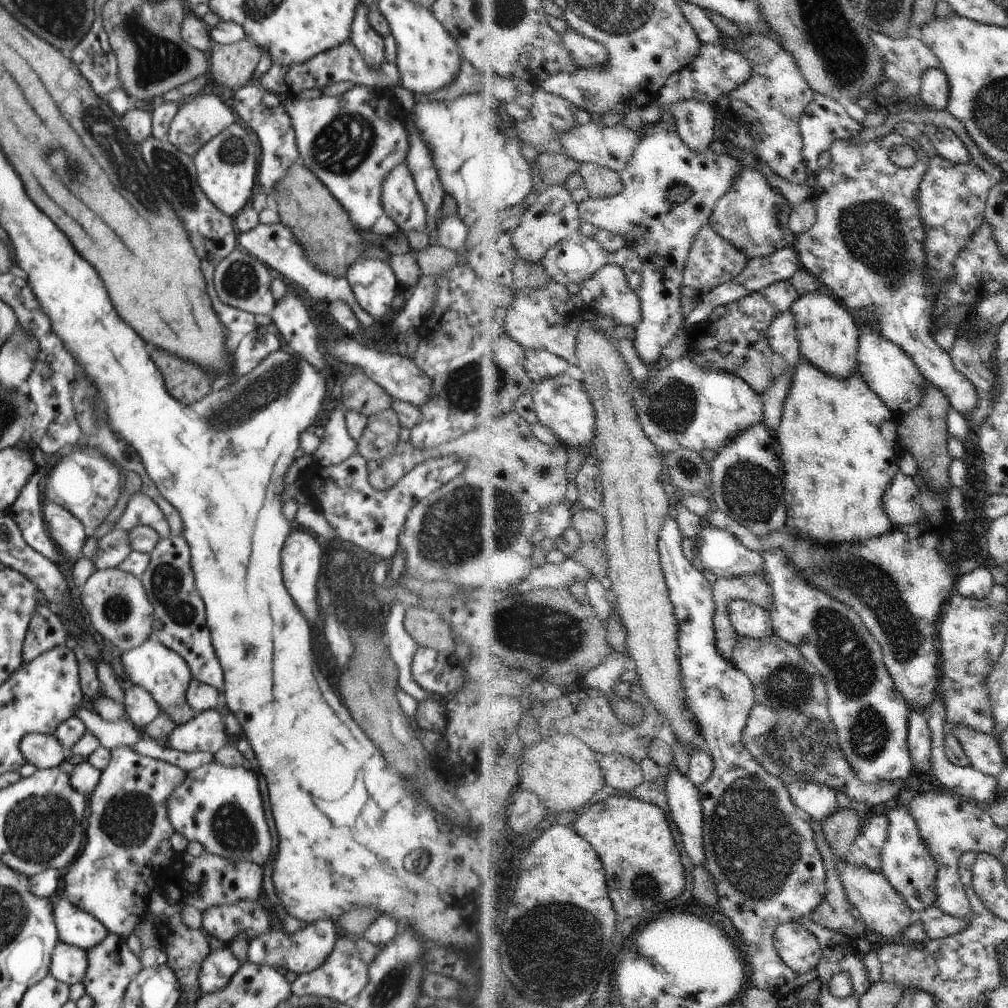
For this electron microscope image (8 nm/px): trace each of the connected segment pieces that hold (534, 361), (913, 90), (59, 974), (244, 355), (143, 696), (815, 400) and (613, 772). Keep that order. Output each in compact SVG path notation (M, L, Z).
M530 349L527 352L527 370L535 383L566 373L571 366L566 358L547 349Z
M871 32L876 47L885 55L885 79L897 85L896 96L910 98L921 95L923 75L931 67L940 67L938 58L926 47L920 36L913 35L906 39Z
M59 941L52 952L49 973L66 985L81 983L87 968L87 952Z
M257 327L250 334L246 334L234 354L234 374L244 376L252 372L272 352L284 348L278 334L272 328Z
M133 685L123 692L123 706L132 725L143 730L161 712L154 698L140 686Z
M802 359L802 362L796 366L795 370L795 378L796 380L793 381L794 390L792 390L792 394L790 394L790 402L786 404L786 418L784 418L784 422L782 422L782 430L778 430L776 432L777 438L780 438L780 444L782 444L782 459L784 462L784 478L785 480L785 500L787 503L787 510L788 510L788 523L787 528L792 531L795 535L804 535L808 537L809 539L814 539L815 541L818 541L821 545L833 545L834 543L842 543L842 542L857 542L860 541L866 541L870 538L877 538L878 536L887 534L888 532L891 532L896 527L892 520L890 520L889 515L886 514L886 510L884 507L883 499L885 498L886 492L893 486L894 480L897 478L897 475L901 472L901 464L899 463L900 455L898 454L897 448L894 447L894 442L898 440L899 437L899 430L900 430L900 424L901 419L897 417L897 415L887 406L887 403L884 402L884 400L881 398L880 395L877 394L876 391L873 390L872 387L870 387L869 382L865 378L865 376L862 374L861 369L860 373L855 373L852 378L848 378L848 380L838 380L838 377L836 375L830 375L827 374L824 370L821 370L820 367L815 366L812 362L809 362L806 359Z
M620 754L606 755L601 763L608 785L620 792L632 793L645 784L645 771L640 763Z

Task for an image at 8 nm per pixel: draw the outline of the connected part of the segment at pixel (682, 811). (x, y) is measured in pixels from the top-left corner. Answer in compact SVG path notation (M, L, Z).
M672 766L669 783L671 813L680 830L684 845L696 866L707 866L705 813L702 792L686 773Z

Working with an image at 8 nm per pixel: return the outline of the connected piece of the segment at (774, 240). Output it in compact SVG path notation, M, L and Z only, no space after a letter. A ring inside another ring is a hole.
M743 168L731 190L718 202L711 226L725 238L733 241L748 257L770 257L780 250L796 246L797 235L790 230L793 204L774 189L770 180L756 168Z

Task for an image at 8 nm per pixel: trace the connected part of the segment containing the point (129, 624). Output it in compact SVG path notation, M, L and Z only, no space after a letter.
M115 567L94 572L81 588L89 624L99 639L106 639L120 651L126 651L152 637L153 607L146 598L140 578Z

